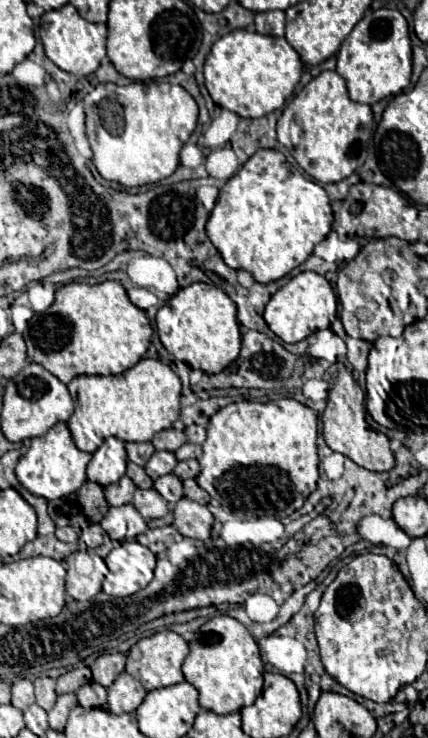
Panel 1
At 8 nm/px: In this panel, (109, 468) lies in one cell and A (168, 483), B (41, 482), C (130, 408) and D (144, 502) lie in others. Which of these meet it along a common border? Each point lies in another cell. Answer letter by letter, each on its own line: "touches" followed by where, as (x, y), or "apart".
A: apart
B: touches (86, 467)
C: touches (106, 438)
D: apart

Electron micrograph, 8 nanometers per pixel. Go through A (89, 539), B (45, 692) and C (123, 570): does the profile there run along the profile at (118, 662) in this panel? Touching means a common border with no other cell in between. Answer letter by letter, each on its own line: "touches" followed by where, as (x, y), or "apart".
A: apart
B: apart
C: apart

